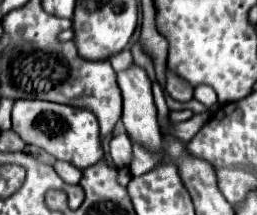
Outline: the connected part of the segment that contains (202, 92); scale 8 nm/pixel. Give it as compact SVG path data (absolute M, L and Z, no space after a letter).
M201 85L201 87L195 89L195 99L203 103L203 105L207 105L207 107L211 107L211 105L217 103L217 95L215 95L213 89L207 87L207 85Z

